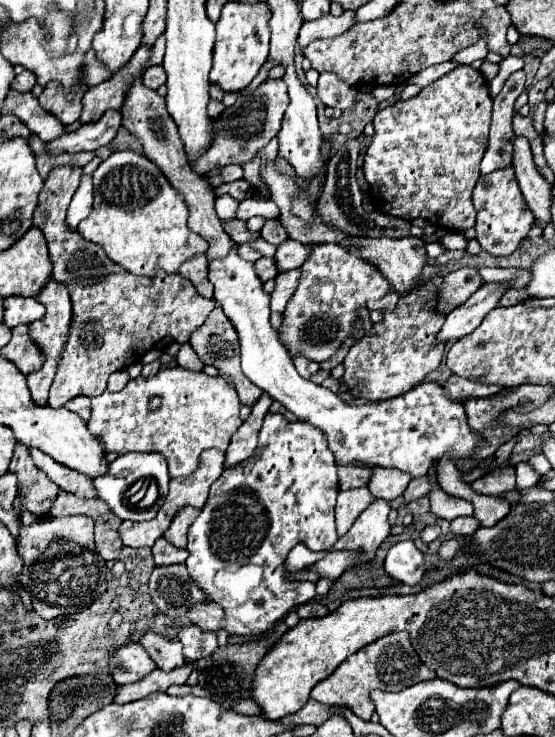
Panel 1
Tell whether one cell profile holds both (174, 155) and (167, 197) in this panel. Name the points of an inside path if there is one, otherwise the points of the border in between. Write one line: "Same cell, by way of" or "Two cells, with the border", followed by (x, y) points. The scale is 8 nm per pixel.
Two cells, with the border (146, 157), (153, 161), (154, 165), (158, 166), (158, 169), (168, 179), (170, 185), (183, 197), (184, 203), (188, 206), (189, 215)

